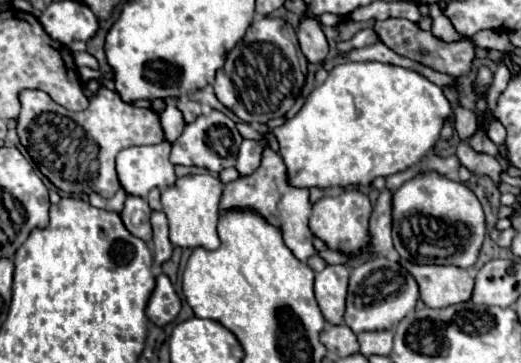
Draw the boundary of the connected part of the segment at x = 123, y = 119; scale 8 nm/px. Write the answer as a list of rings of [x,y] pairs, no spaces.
[[[99,88],[95,96],[89,100],[89,108],[83,112],[69,112],[63,106],[55,104],[49,94],[41,90],[23,90],[19,94],[21,100],[21,114],[17,118],[17,134],[21,144],[27,148],[29,156],[37,164],[39,172],[59,190],[69,194],[91,194],[97,192],[103,198],[111,198],[119,188],[117,172],[115,172],[115,156],[129,146],[149,146],[163,142],[163,130],[159,124],[159,116],[151,108],[135,108],[125,104],[117,92]]]

